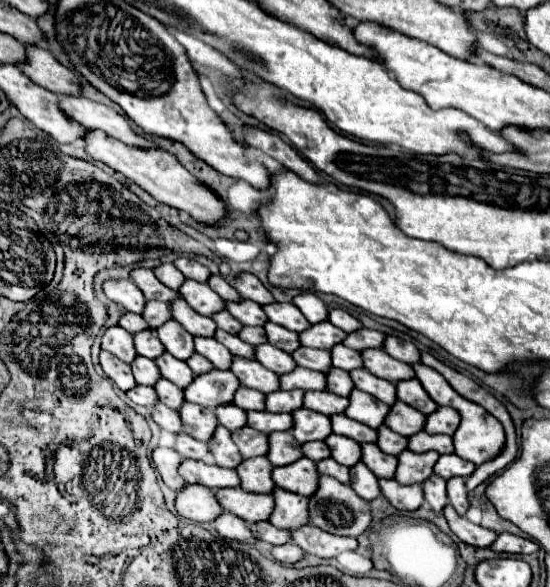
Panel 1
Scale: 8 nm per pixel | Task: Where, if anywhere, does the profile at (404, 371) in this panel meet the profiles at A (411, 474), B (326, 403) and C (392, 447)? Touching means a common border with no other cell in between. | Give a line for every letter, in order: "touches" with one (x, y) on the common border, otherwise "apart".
A: apart
B: apart
C: apart

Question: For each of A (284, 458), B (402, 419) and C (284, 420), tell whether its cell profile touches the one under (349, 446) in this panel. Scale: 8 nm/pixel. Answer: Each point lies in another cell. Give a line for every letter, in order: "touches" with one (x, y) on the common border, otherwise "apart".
A: apart
B: apart
C: apart

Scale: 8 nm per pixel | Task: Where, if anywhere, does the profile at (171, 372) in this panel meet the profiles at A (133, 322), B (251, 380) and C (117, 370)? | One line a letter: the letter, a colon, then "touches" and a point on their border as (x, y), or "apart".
A: apart
B: apart
C: apart

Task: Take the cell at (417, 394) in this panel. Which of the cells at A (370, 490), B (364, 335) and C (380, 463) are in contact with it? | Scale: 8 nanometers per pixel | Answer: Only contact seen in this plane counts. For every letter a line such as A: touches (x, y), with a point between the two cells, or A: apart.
A: apart
B: apart
C: apart

